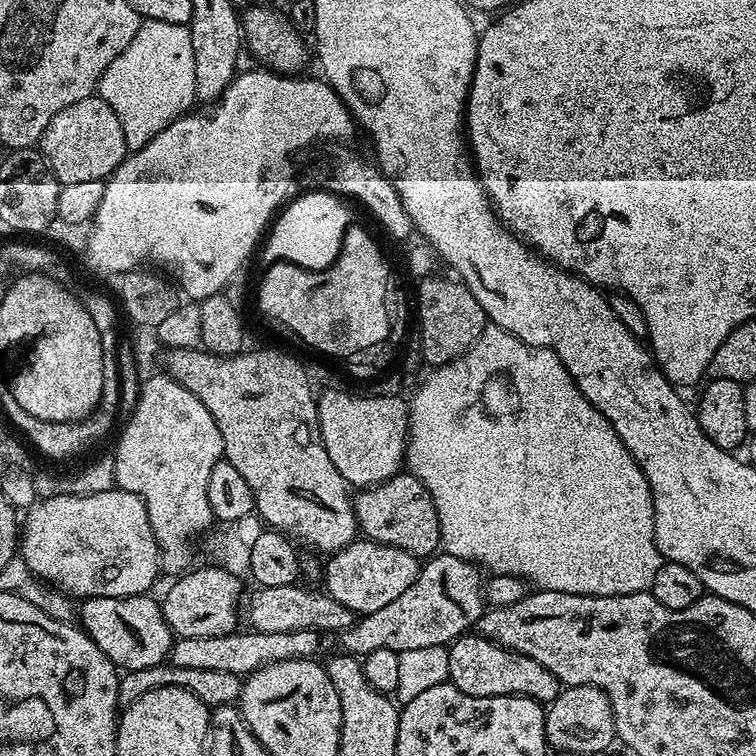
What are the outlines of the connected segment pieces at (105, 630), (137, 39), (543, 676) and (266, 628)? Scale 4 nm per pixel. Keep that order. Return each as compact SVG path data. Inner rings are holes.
M151 595L126 598L81 599L78 604L78 624L88 637L110 658L117 669L124 672L146 670L146 666L158 666L169 659L174 643L170 626L163 617L161 601L151 600ZM80 616L80 620L79 620Z
M144 20L141 23L138 34L134 34L134 38L130 42L130 46L126 46L126 50L122 54L118 54L118 58L114 58L114 62L110 62L110 66L102 74L98 95L104 99L110 106L110 110L114 110L114 114L118 114L118 122L122 126L122 134L126 138L126 146L130 150L135 150L146 146L146 142L150 142L162 130L166 130L166 126L170 126L170 122L174 122L177 118L185 115L189 111L191 104L197 103L196 99L196 83L194 82L194 42L192 41L192 30L189 25L175 24L174 22L158 22L157 20Z
M479 634L459 636L447 645L446 663L448 680L462 694L474 694L474 698L494 698L495 696L529 696L541 702L550 702L560 693L561 683L546 666L526 658L526 654L512 652L495 644L493 640Z
M296 584L290 586L257 587L256 593L246 600L246 616L257 632L293 632L310 628L314 632L339 634L355 624L357 613L350 611L342 602L334 602L334 598L323 591L312 593Z

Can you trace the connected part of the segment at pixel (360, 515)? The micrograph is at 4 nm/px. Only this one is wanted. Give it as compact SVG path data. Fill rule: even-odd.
M407 470L385 484L357 491L352 505L356 511L357 529L367 539L401 548L417 558L427 558L441 547L438 510L420 479Z

